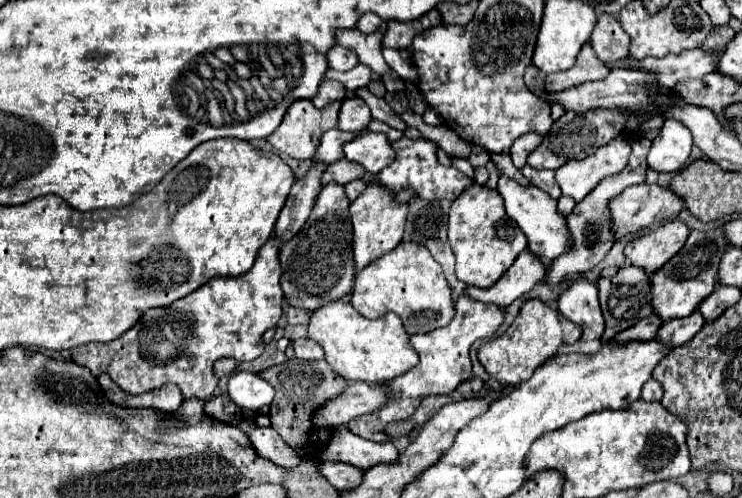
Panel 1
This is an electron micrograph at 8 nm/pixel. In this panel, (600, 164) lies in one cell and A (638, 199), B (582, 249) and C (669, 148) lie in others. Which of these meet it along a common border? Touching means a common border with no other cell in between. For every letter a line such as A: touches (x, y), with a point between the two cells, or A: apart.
A: apart
B: touches (612, 174)
C: apart

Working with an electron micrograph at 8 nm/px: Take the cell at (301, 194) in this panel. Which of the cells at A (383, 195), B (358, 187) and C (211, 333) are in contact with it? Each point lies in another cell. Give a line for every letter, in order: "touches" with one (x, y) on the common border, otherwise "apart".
A: apart
B: apart
C: touches (277, 239)

